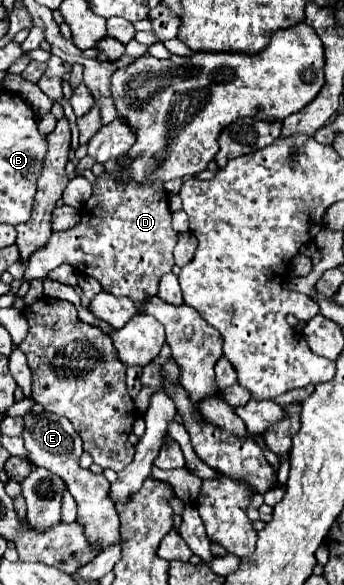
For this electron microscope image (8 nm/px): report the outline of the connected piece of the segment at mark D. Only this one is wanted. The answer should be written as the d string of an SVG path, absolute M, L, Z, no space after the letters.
M120 158L118 164L122 166L124 182L118 184L108 172L98 176L92 196L80 210L80 216L82 216L80 224L76 224L74 228L70 228L66 232L52 232L52 236L48 238L44 248L40 248L38 252L34 252L30 256L28 268L26 268L26 280L44 280L50 270L54 270L56 266L66 262L66 264L74 266L78 272L82 272L86 276L94 276L102 284L102 290L106 290L114 296L132 298L136 308L142 304L142 300L146 296L154 296L158 292L160 278L174 268L172 248L174 248L176 236L178 236L170 224L172 216L168 212L168 194L166 194L162 182L138 184L138 182L128 180L128 176L124 174L124 158Z

